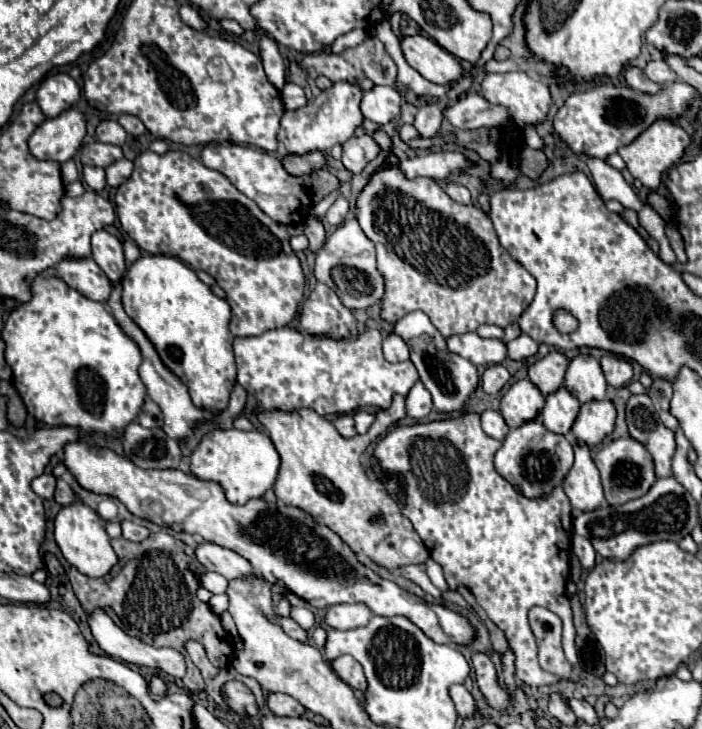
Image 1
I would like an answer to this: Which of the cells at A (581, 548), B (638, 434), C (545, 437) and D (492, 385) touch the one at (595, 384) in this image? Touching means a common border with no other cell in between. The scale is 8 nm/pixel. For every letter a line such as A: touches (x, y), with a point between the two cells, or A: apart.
A: apart
B: apart
C: apart
D: apart

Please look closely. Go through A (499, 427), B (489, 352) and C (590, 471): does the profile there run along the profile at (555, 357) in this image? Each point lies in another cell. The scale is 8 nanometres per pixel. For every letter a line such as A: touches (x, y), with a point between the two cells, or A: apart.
A: apart
B: apart
C: apart

